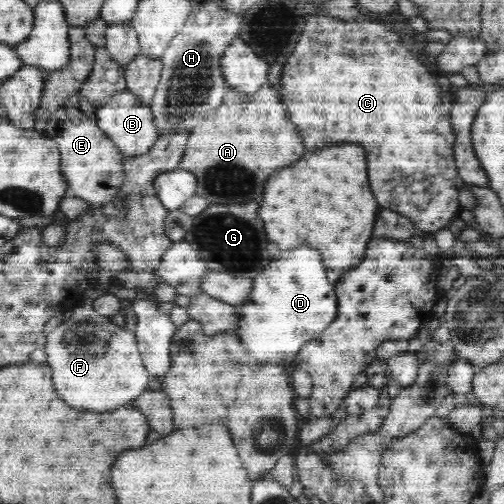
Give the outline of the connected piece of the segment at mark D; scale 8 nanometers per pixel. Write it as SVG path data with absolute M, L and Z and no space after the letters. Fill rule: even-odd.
M296 246L294 250L288 250L286 256L269 262L253 279L253 287L249 299L235 305L237 314L241 314L237 327L231 331L242 336L246 348L254 352L254 358L260 364L288 364L293 362L300 350L310 341L315 340L326 328L330 326L337 315L338 299L328 298L332 294L334 285L326 277L326 268L322 264L322 256L316 248L310 246Z

